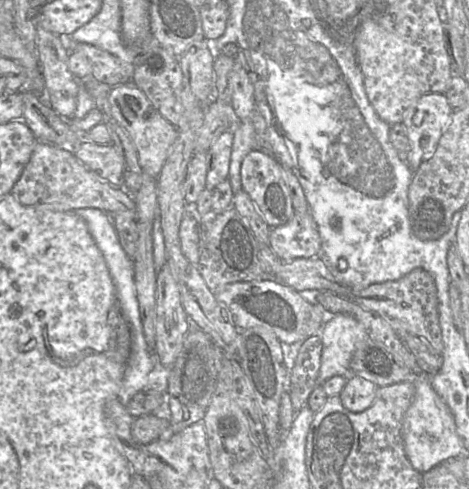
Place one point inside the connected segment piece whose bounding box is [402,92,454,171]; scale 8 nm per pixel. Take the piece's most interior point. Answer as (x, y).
(426, 119)

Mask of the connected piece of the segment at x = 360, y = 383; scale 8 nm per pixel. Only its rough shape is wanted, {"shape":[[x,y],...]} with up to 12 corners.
{"shape":[[355,373],[339,395],[354,413],[372,405],[378,387]]}

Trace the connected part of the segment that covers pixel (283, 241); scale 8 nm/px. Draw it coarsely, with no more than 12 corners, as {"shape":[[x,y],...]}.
{"shape":[[310,210],[270,228],[283,262],[317,257],[321,238]]}

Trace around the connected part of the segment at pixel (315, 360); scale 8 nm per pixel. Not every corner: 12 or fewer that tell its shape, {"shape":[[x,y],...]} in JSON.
{"shape":[[320,335],[299,348],[288,393],[295,413],[317,386],[322,354]]}

